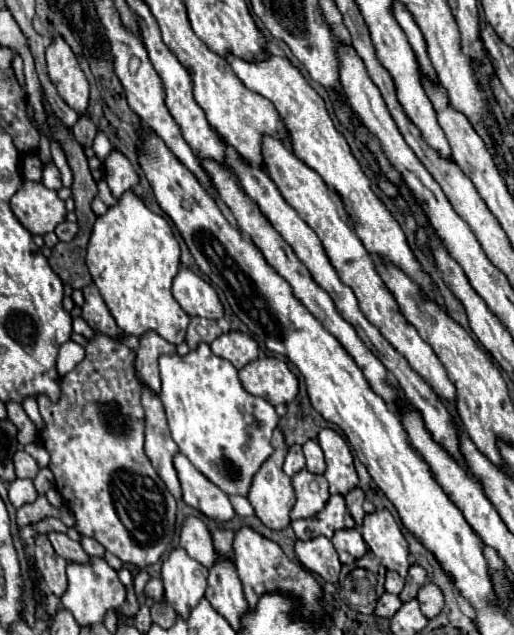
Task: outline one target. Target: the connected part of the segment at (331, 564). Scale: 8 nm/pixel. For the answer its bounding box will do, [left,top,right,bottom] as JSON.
[296,537,342,583]

